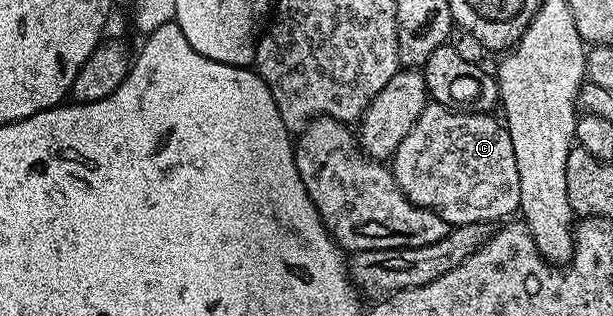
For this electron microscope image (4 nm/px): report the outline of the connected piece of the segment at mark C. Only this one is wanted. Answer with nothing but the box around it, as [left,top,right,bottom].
[390,101,520,227]

